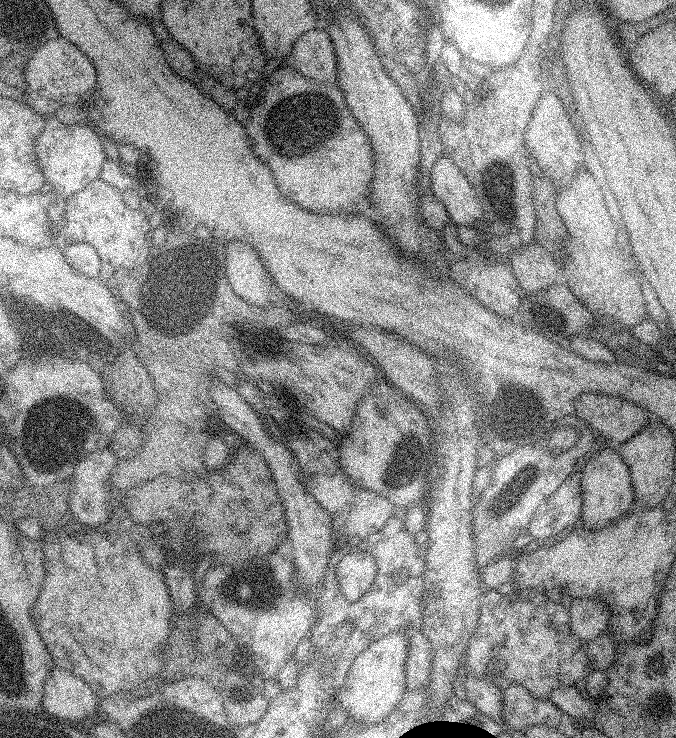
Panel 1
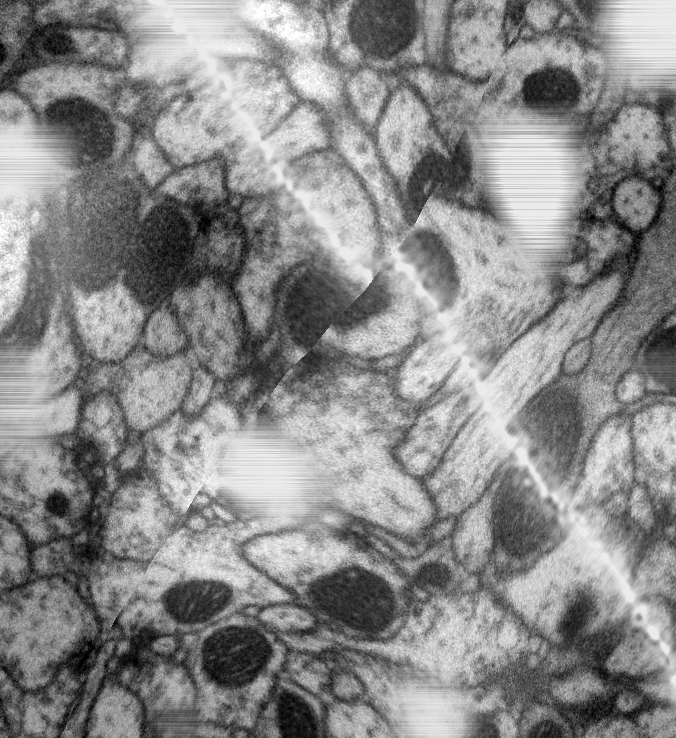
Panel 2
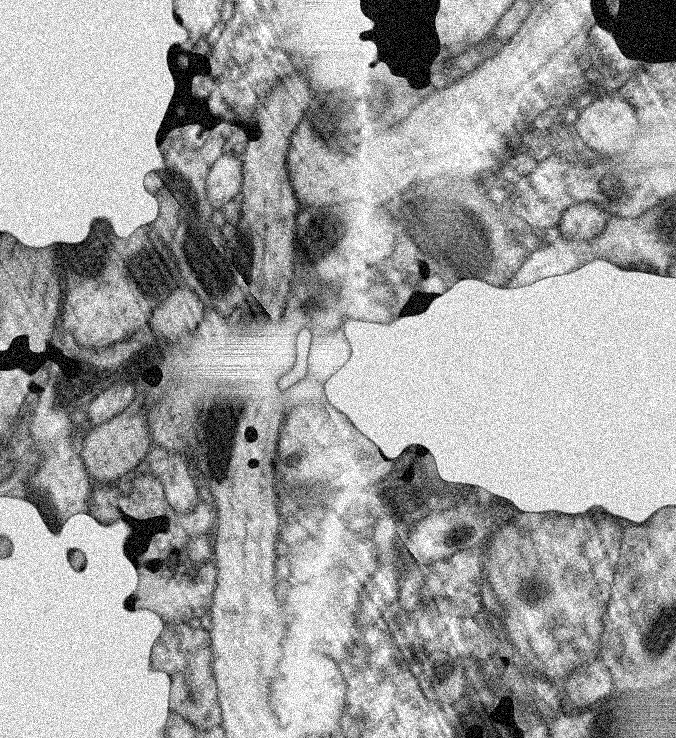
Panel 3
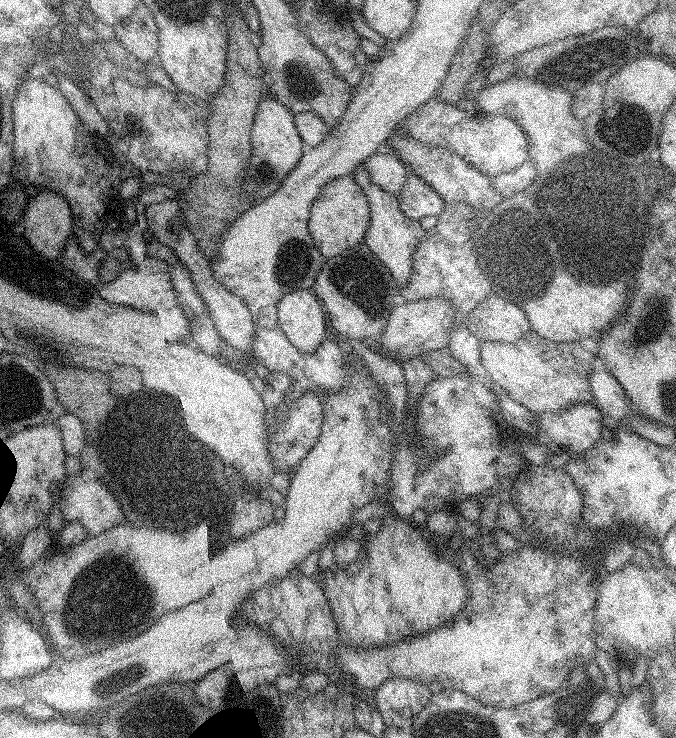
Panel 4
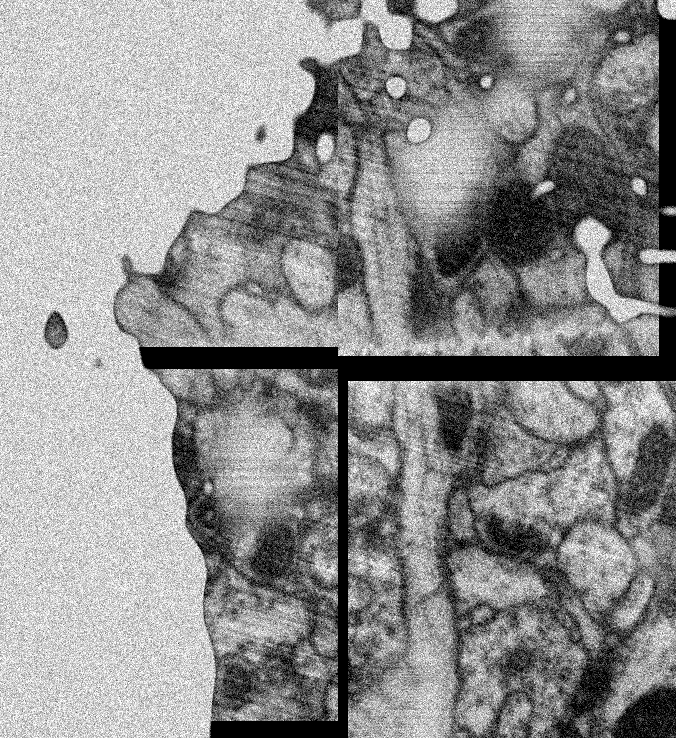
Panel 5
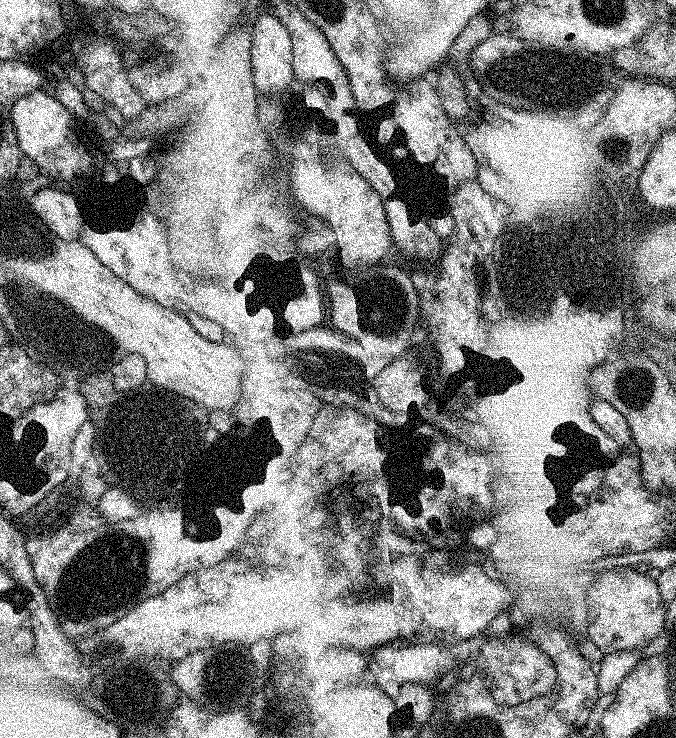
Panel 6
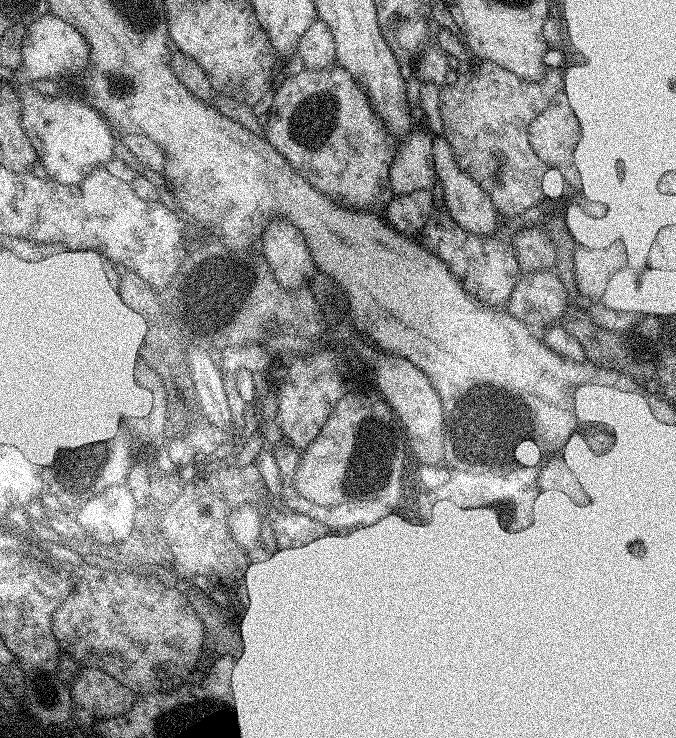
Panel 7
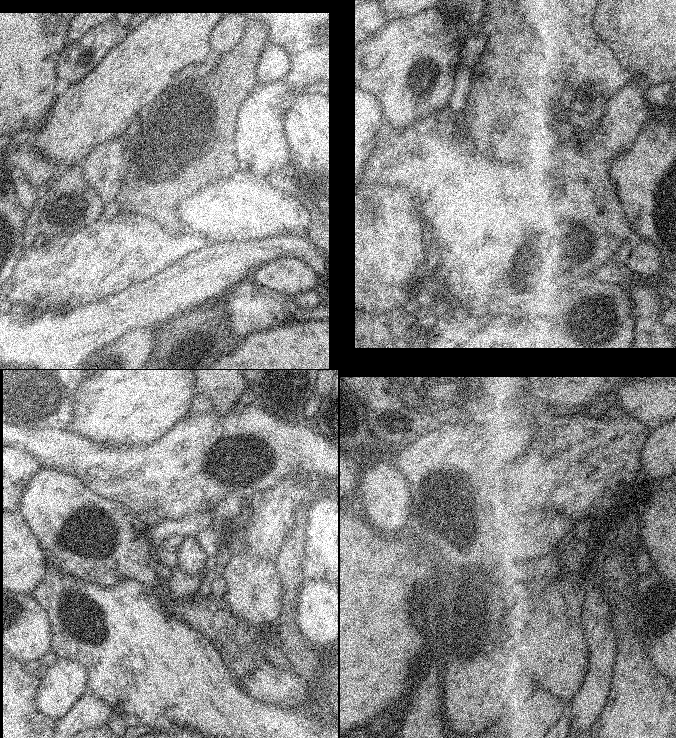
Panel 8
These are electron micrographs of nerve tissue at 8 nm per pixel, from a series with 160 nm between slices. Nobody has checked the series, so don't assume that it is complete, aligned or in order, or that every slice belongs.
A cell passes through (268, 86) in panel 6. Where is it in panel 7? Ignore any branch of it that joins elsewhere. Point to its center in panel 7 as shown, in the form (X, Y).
(280, 3)

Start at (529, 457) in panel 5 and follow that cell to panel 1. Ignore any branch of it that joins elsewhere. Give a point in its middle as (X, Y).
(523, 480)

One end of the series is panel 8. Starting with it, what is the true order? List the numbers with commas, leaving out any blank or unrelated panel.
8, 2, 4, 6, 5, 3, 1, 7

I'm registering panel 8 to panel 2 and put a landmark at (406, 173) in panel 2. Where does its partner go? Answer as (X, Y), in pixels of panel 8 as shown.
(54, 513)

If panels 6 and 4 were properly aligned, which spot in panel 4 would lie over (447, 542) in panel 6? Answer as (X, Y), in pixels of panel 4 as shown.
(444, 518)

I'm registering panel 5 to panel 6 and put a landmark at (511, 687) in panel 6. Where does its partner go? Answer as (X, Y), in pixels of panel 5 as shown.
(501, 664)

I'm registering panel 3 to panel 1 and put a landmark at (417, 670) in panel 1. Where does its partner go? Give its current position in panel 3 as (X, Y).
(263, 710)

